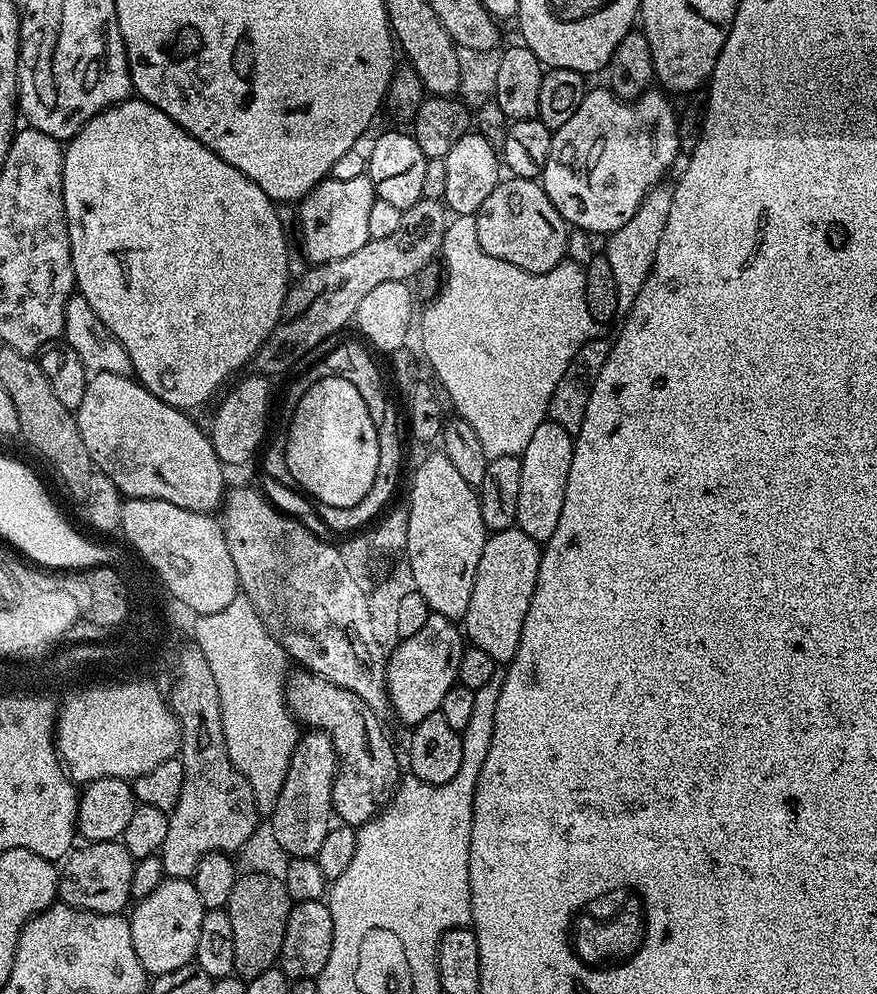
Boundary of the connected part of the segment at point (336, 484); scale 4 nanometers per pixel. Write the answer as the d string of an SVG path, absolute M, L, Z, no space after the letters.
M324 380L324 384L316 384L308 396L304 396L304 404L300 404L300 412L295 412L296 424L292 424L292 437L288 439L285 446L286 465L290 468L293 475L294 485L299 486L317 505L326 503L329 506L350 507L354 506L369 493L370 486L374 483L374 474L378 467L378 421L374 418L368 420L366 405L360 404L358 389L352 388L352 384L344 384L344 380Z

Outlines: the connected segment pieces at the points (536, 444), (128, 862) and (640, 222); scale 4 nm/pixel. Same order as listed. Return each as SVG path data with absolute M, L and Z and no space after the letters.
M547 418L538 426L538 430L534 430L524 455L520 457L522 486L518 490L516 527L537 542L547 542L550 534L554 534L554 529L558 527L562 502L566 498L566 482L570 478L570 462L573 458L573 433L562 430L558 422Z
M98 840L85 843L83 846L85 848L77 847L59 869L59 899L78 910L90 910L94 914L123 913L132 900L130 894L130 878L134 867L132 856L124 849L120 840Z
M666 184L659 185L648 192L634 217L625 226L609 233L604 244L604 255L613 271L614 282L618 287L617 315L625 316L633 308L634 300L645 285L648 272L652 269L653 260L657 256L658 245L662 233L670 218L671 203L673 202L672 188Z

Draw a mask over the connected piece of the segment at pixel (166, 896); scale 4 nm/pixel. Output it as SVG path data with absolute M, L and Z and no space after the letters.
M165 878L153 892L146 894L146 898L135 901L128 922L130 938L134 938L134 954L138 954L138 962L142 962L149 977L170 974L170 970L178 970L195 961L205 911L191 879Z

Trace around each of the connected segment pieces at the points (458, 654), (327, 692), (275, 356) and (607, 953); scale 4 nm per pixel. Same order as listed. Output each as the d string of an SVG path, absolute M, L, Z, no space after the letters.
M430 612L428 621L416 634L401 639L386 661L388 700L394 716L407 726L415 726L422 718L439 712L446 690L458 682L458 662L462 662L465 647L461 625L437 612Z
M296 670L287 677L284 686L284 698L286 707L292 714L293 720L309 729L317 732L327 732L331 736L336 747L336 777L334 778L334 790L332 791L332 811L335 819L341 824L349 824L357 829L361 824L370 822L392 800L398 785L402 780L402 760L396 757L396 748L392 745L390 737L384 733L384 728L379 719L370 718L366 702L358 698L350 690L342 690L334 686L326 678L307 670Z
M419 200L414 202L402 212L402 226L394 230L394 234L389 234L387 238L369 240L366 246L354 250L350 258L338 258L338 262L326 262L309 267L308 273L300 281L293 283L288 289L284 299L284 309L280 315L281 321L276 325L276 329L266 338L266 342L257 350L254 357L254 364L263 375L275 378L279 372L284 372L287 368L292 368L307 352L312 352L323 340L331 338L335 332L340 332L344 327L353 323L358 302L374 290L374 286L382 286L382 282L408 282L411 276L416 276L432 259L441 255L444 246L444 232L448 229L450 216L445 205L438 200Z
M610 880L604 892L588 896L568 912L568 924L564 924L564 944L588 972L616 972L616 968L628 968L644 948L648 948L648 935L652 933L652 918L648 916L648 900L636 884Z

